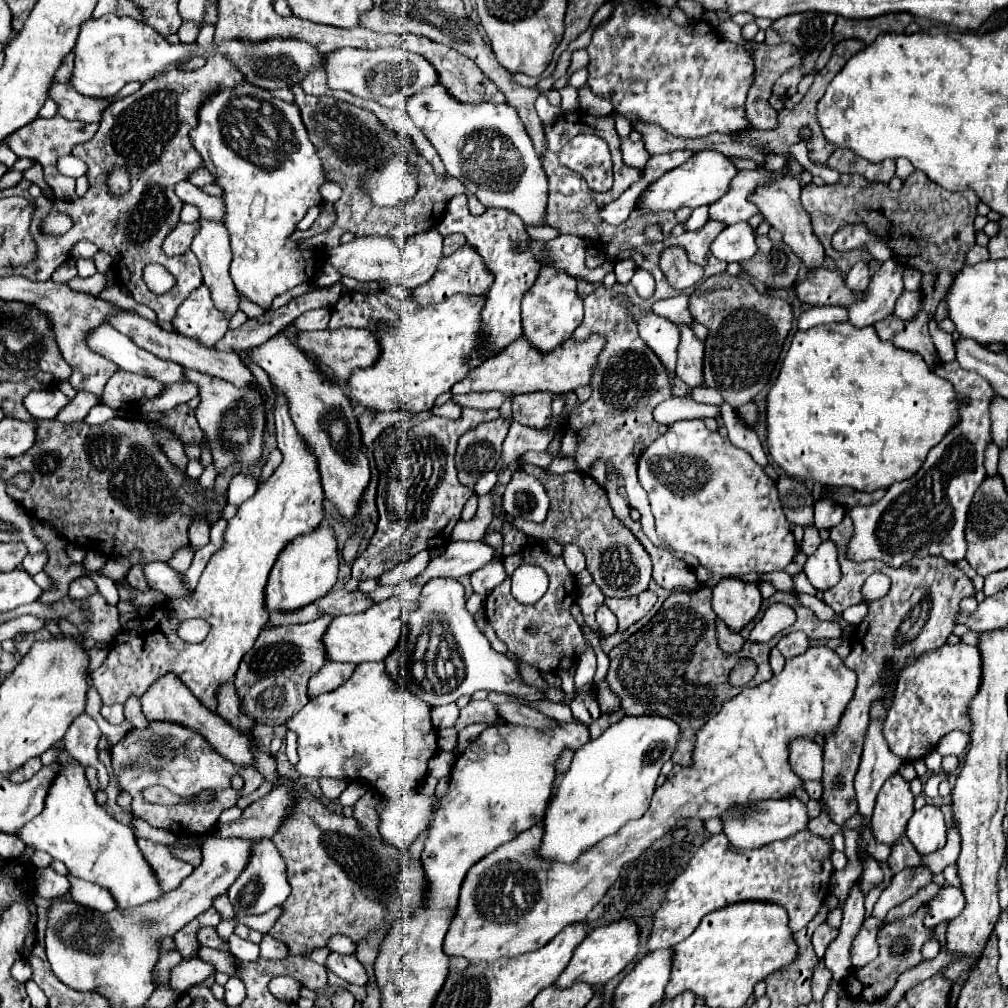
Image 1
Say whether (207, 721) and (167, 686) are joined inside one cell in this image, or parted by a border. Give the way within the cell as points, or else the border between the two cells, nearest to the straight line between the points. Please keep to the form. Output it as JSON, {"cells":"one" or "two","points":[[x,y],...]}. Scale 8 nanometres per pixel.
{"cells":"one","points":[[187,701]]}

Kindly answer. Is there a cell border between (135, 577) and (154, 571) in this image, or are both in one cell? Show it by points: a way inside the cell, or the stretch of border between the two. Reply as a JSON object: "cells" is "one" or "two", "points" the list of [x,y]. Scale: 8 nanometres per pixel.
{"cells":"two","points":[[143,564],[145,580],[147,581],[147,584],[150,586],[150,589]]}

